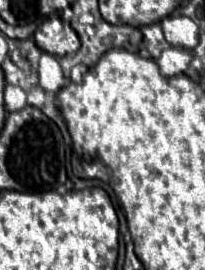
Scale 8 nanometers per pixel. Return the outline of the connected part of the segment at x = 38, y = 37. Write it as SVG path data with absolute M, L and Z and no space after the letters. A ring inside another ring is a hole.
M48 17L47 20L44 20L38 30L34 32L34 42L40 50L44 50L48 54L56 56L64 56L66 54L75 53L79 50L81 46L78 44L70 43L67 41L80 41L78 36L75 36L75 31L72 34L63 34L59 36L56 34L55 30L60 29L63 33L70 33L73 31L70 24L61 20L60 17ZM60 42L60 43L56 43Z

